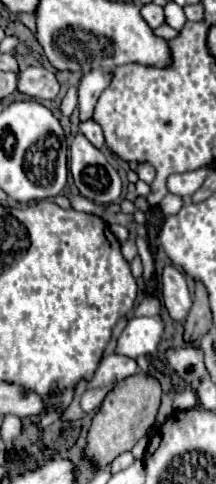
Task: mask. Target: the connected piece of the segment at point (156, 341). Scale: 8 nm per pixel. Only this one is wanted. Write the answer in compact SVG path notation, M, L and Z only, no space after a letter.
M160 314L132 318L118 338L116 352L130 358L150 356L160 346L162 336L164 336L164 320Z

